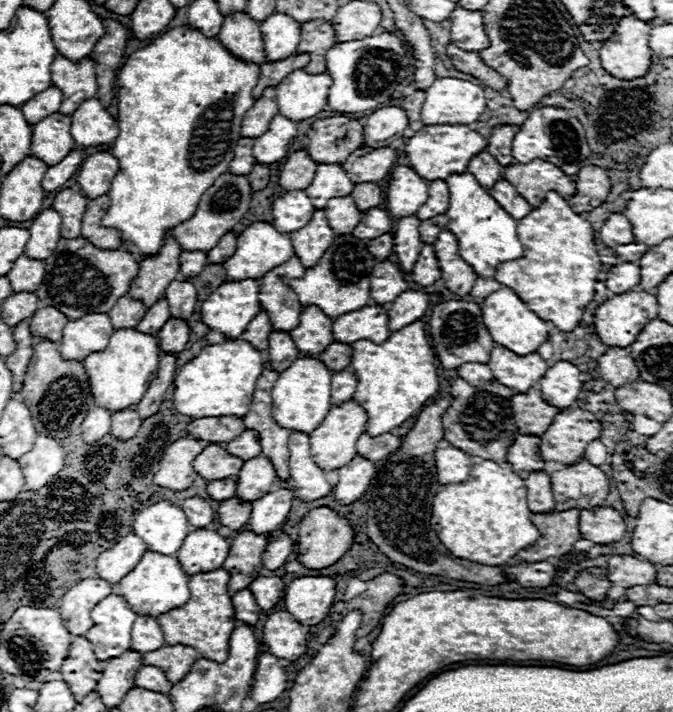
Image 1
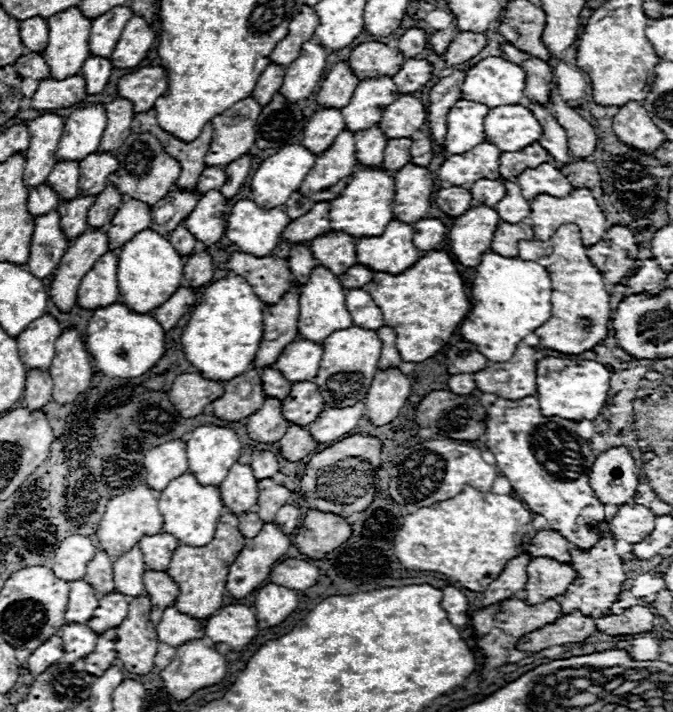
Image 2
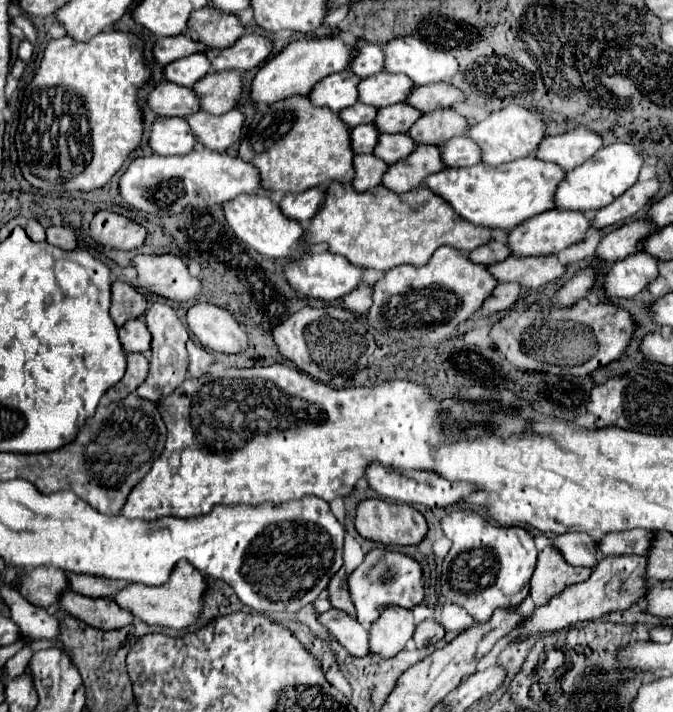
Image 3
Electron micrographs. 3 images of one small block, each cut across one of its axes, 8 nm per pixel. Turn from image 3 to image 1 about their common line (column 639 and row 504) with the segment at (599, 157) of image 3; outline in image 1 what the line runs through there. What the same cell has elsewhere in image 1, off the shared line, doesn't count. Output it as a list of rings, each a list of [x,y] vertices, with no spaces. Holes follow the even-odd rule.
[[[168,500],[144,508],[134,520],[134,532],[148,544],[148,550],[160,554],[178,552],[184,538],[194,530],[184,510]]]

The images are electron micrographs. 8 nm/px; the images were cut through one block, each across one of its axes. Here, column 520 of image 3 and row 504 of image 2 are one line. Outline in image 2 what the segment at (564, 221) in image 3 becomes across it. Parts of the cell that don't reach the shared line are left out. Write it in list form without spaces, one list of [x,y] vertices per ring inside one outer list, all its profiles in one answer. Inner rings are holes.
[[[234,464],[224,478],[224,482],[218,486],[222,494],[222,502],[230,512],[236,512],[238,516],[244,512],[254,510],[258,500],[258,480],[252,474],[252,468],[246,464]]]

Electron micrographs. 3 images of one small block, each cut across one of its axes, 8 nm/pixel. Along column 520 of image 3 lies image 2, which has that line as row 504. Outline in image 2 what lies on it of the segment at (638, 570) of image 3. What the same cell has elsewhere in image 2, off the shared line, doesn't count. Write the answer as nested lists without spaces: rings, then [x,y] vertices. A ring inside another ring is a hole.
[[[622,504],[618,506],[616,516],[610,520],[610,532],[616,540],[626,540],[636,544],[644,540],[654,528],[656,516],[640,504]]]

